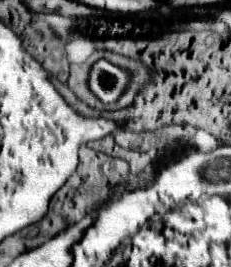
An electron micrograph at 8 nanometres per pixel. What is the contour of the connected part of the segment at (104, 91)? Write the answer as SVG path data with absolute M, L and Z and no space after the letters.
M101 60L97 64L101 64L101 70L93 72L93 76L91 76L91 90L101 98L103 104L111 104L127 88L129 74L125 70L121 70L121 68L117 68L117 66L113 66L107 60Z

